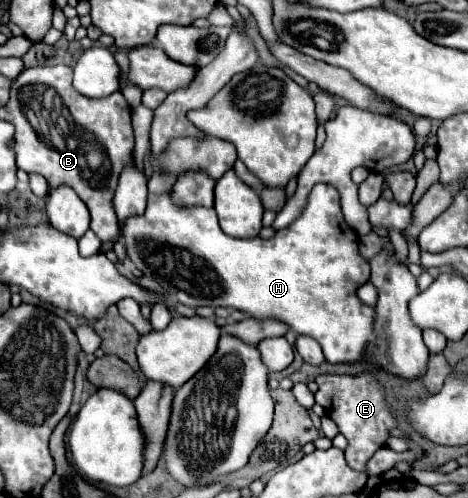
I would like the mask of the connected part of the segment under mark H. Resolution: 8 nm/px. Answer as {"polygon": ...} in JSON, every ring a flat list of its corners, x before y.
{"polygon":[[319,183,313,187,311,195,309,195,309,203,305,207,305,211,285,229,279,229,275,233,275,237,271,239,235,239,235,237,229,237,221,231,219,227,219,221,217,221,217,213,215,209,207,209,207,207,183,207,183,205,177,205,173,203,173,197,171,197,171,191,167,193,161,193,161,195,149,195,149,201,147,201,147,209,143,213,143,217,129,217,123,221,121,225,121,239,125,243,125,249,127,249,127,255,129,259,135,263,135,267,155,279,163,289,169,291,169,295,175,295,179,303,183,305,189,305,189,307,201,307,201,305,209,305,209,307,233,307,233,309,239,309,239,311,245,311,249,313,251,317,257,317,257,319,267,319,267,317,275,317,275,319,281,319,285,323,289,323,289,327,295,331,295,333,307,333,307,335,313,335,319,345,323,347,323,353,325,353,325,359,329,363,353,363,353,361,361,361,363,359,363,349,365,349,365,343,369,343,369,339,373,339,373,307,367,307,359,301,357,297,357,287,361,283,365,283,369,279,369,263,359,255,359,249,357,249,357,233,347,225,341,209,339,209,339,191,329,185,329,183]]}

